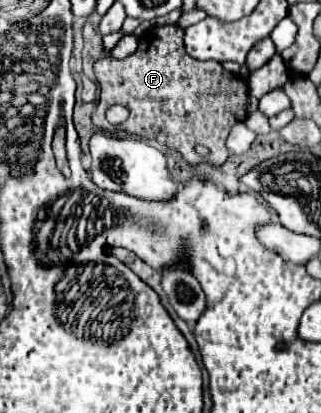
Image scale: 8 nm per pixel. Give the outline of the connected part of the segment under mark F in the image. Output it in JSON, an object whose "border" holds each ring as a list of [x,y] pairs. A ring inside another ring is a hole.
{"border":[[[156,26],[144,32],[140,38],[138,50],[124,58],[116,60],[112,56],[106,56],[94,64],[94,74],[100,82],[100,102],[92,114],[92,122],[96,128],[108,130],[108,132],[126,132],[128,136],[140,136],[150,138],[156,142],[166,144],[172,150],[178,150],[190,164],[198,162],[210,162],[214,166],[222,166],[228,158],[226,150],[226,138],[230,134],[230,128],[246,118],[246,104],[248,104],[248,86],[240,76],[234,76],[222,68],[222,64],[210,60],[200,62],[186,54],[184,50],[184,30],[180,26]],[[112,104],[122,104],[130,110],[130,116],[126,122],[112,126],[106,120],[106,110]],[[196,146],[204,146],[210,150],[206,158],[196,154]]]}

